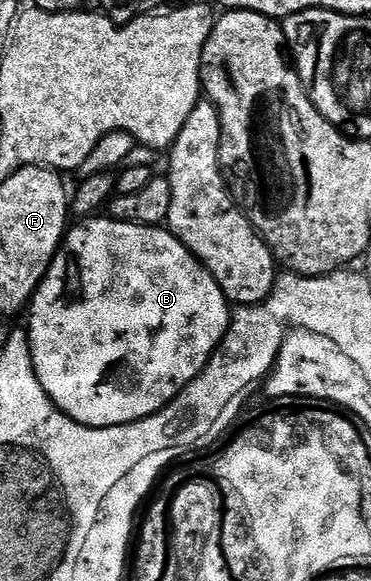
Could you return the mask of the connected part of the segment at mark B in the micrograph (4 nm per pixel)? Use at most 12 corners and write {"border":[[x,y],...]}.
{"border":[[167,227],[67,229],[26,331],[88,428],[162,411],[228,328]]}

